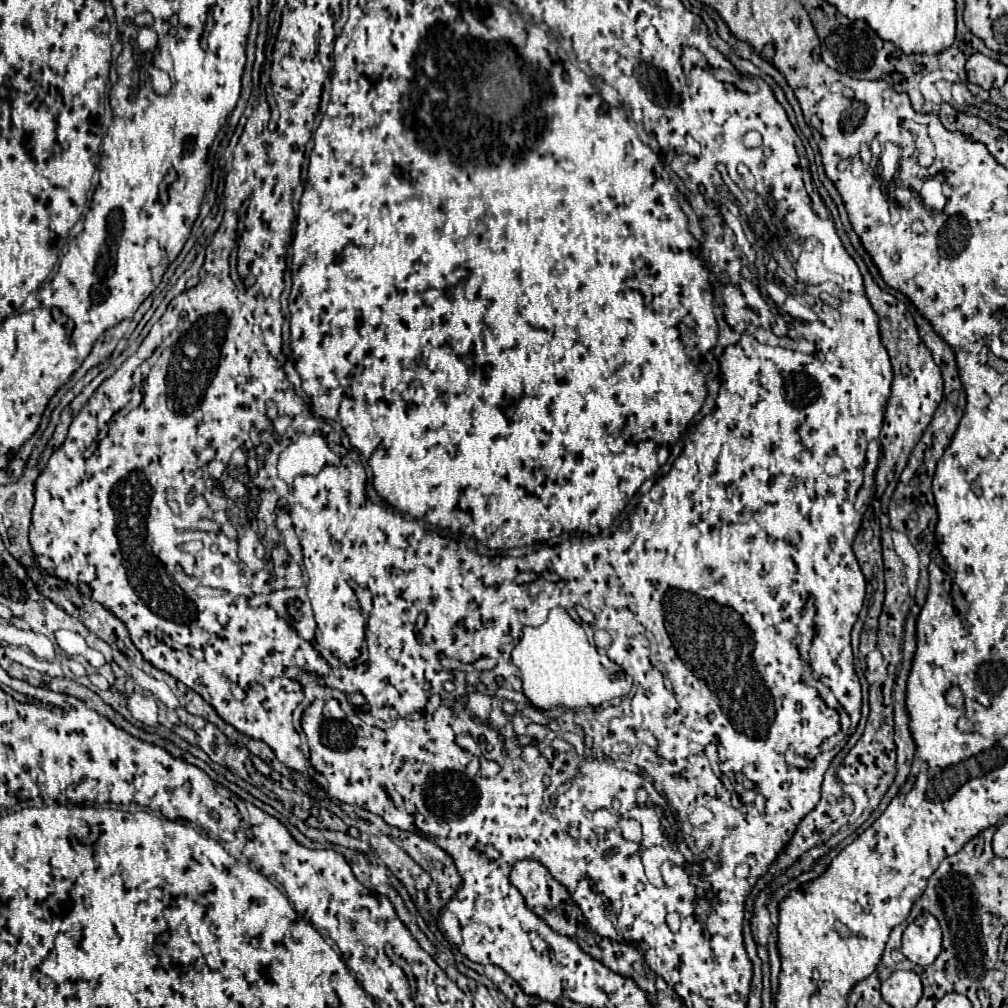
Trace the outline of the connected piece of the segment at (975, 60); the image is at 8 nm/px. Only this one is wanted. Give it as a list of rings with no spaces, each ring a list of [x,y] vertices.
[[[971,56],[971,60],[967,60],[967,70],[975,72],[975,84],[981,86],[983,90],[993,90],[993,88],[1001,88],[1007,80],[1007,66],[987,58],[987,56]]]

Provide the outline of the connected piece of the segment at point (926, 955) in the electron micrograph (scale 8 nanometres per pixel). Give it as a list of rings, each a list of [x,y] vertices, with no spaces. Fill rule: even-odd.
[[[917,916],[903,932],[903,948],[907,960],[913,964],[933,964],[941,952],[941,928],[935,916]]]

